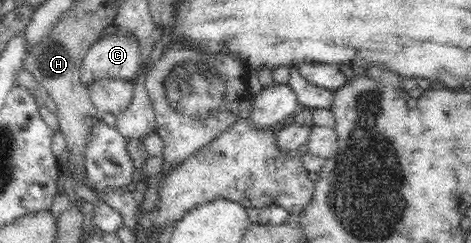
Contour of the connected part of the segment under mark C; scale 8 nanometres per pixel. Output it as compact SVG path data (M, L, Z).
M119 28L109 35L99 38L85 53L81 65L81 82L90 84L91 80L102 77L130 80L139 69L141 61L140 43L133 33Z

